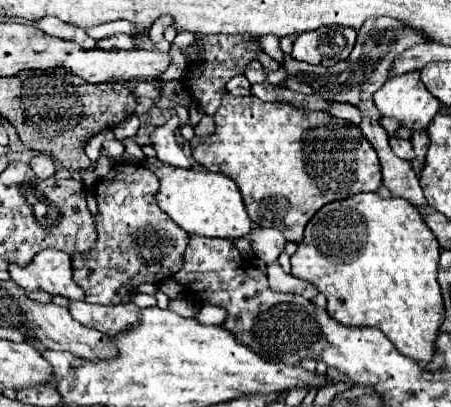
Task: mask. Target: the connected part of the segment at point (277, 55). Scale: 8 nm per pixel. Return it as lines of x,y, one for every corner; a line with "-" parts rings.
265,35
265,37
259,37
257,43
259,43
259,47
261,47
269,57
273,57
275,61
279,61
279,59
283,57
283,51
279,49
279,39
277,39
277,37

